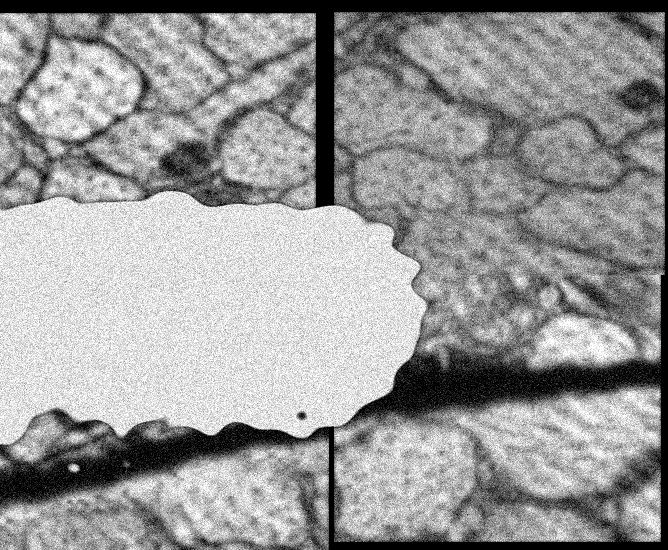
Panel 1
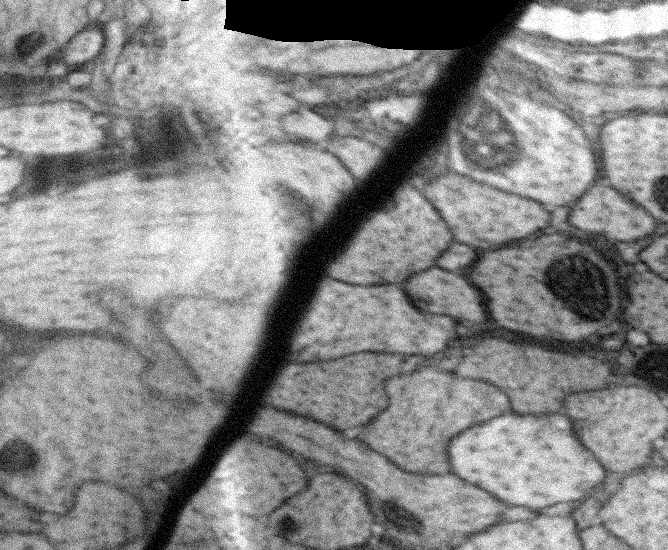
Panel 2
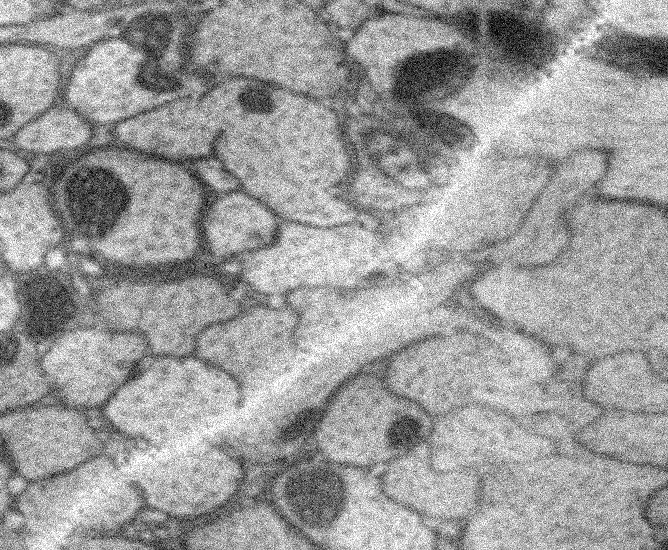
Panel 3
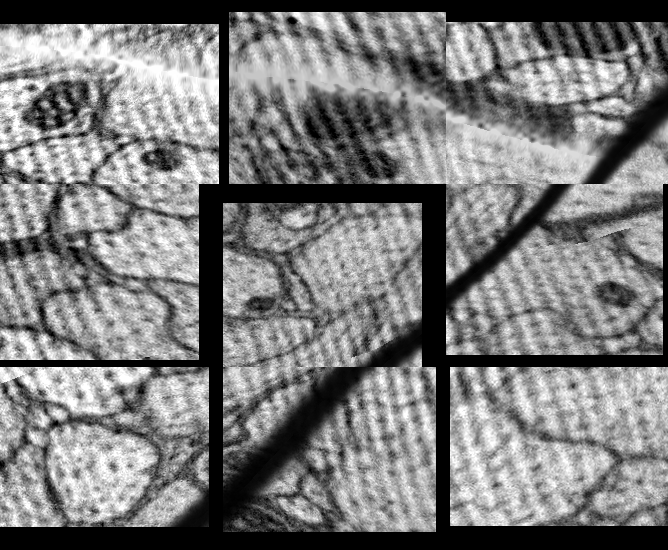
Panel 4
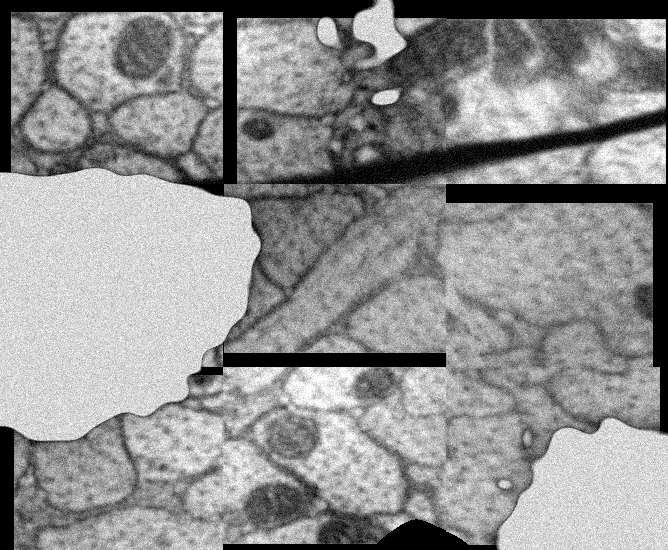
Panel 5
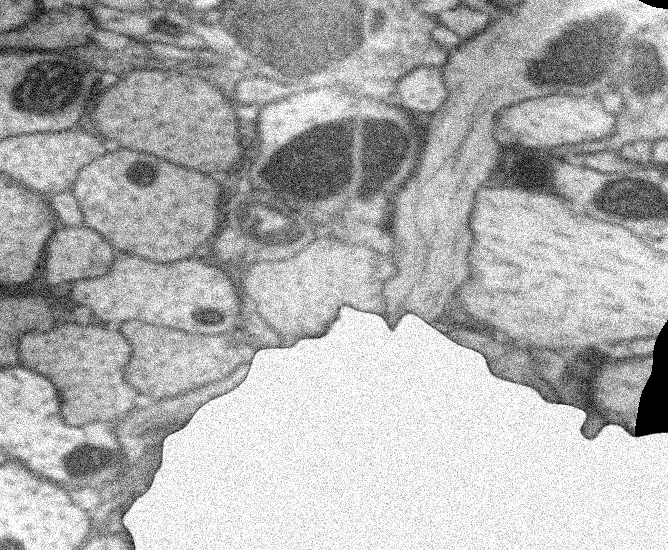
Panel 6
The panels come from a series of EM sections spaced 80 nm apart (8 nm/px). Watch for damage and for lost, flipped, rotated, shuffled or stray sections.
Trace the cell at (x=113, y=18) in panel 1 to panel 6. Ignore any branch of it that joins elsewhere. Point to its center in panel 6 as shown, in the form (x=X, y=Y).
(x=86, y=364)

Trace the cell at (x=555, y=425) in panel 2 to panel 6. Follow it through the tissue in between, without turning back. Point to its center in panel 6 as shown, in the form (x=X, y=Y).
(x=10, y=416)

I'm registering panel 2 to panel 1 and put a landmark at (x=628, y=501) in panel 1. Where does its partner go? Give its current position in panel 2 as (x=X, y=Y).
(x=7, y=330)

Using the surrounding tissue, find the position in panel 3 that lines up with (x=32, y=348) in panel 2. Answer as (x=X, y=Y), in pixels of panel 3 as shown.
(x=657, y=217)

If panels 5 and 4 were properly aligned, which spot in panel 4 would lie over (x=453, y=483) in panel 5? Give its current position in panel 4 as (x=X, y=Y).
(x=363, y=480)

